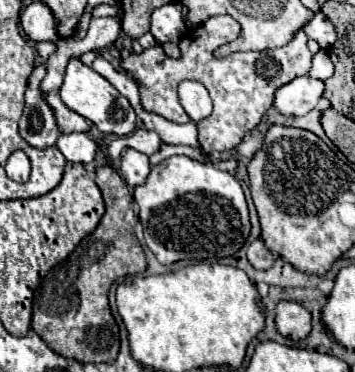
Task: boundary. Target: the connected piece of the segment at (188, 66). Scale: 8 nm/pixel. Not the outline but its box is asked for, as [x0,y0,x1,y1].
[120,16,312,154]

